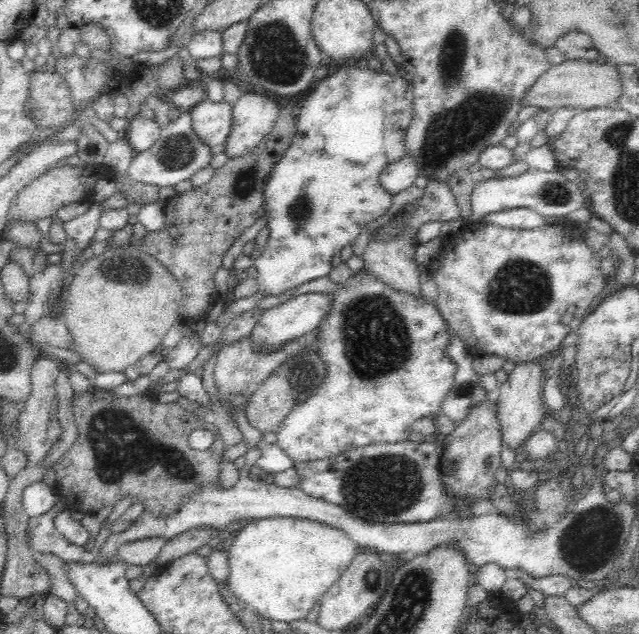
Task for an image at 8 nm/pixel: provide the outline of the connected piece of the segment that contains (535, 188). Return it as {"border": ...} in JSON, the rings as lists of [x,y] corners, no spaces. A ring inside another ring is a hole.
{"border":[[[530,168],[528,171],[501,179],[485,179],[477,181],[471,195],[471,211],[478,220],[486,214],[510,210],[512,208],[531,208],[540,216],[564,217],[584,204],[582,190],[574,182],[566,179],[556,171],[546,172]]]}

